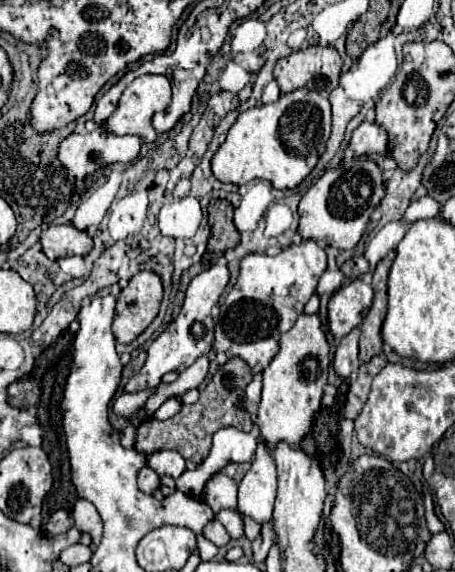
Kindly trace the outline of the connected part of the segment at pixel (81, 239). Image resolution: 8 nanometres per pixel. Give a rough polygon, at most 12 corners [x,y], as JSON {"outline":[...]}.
{"outline":[[71,224],[49,226],[39,238],[49,260],[85,256],[87,232]]}

